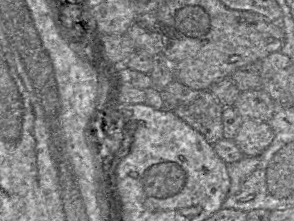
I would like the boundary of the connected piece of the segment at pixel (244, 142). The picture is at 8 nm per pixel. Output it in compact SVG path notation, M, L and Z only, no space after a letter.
M244 118L233 139L246 157L261 155L272 143L274 131L267 121Z

